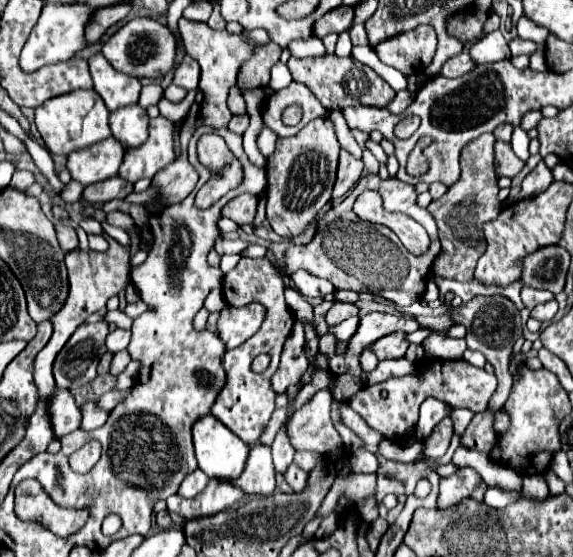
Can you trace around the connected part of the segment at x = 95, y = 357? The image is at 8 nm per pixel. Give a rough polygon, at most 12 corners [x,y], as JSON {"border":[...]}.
{"border":[[84,323],[54,359],[58,387],[96,377],[108,325]]}

